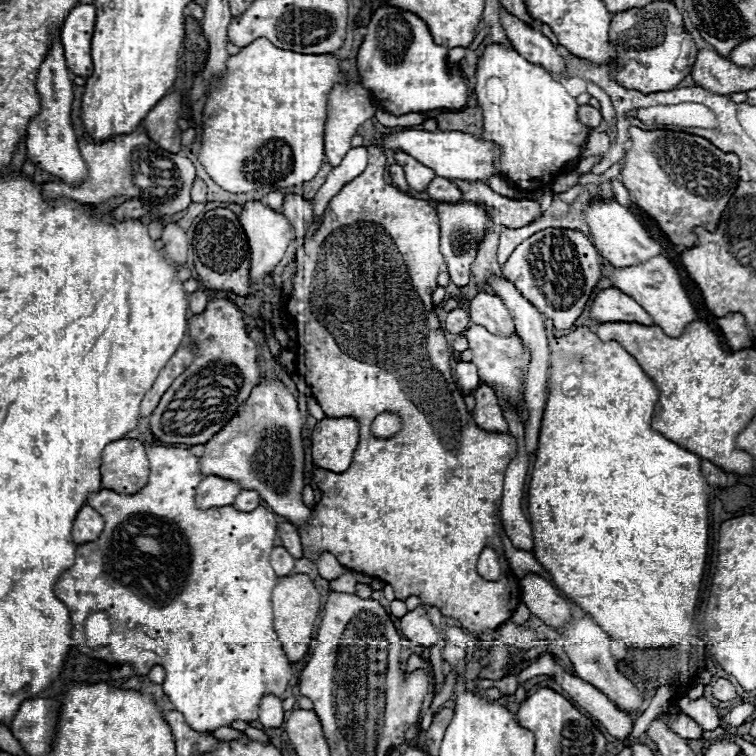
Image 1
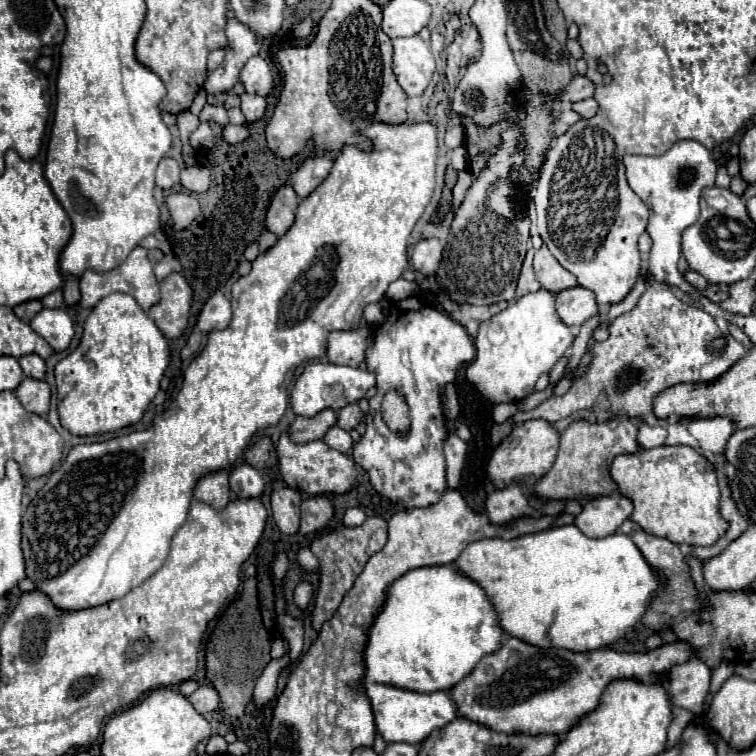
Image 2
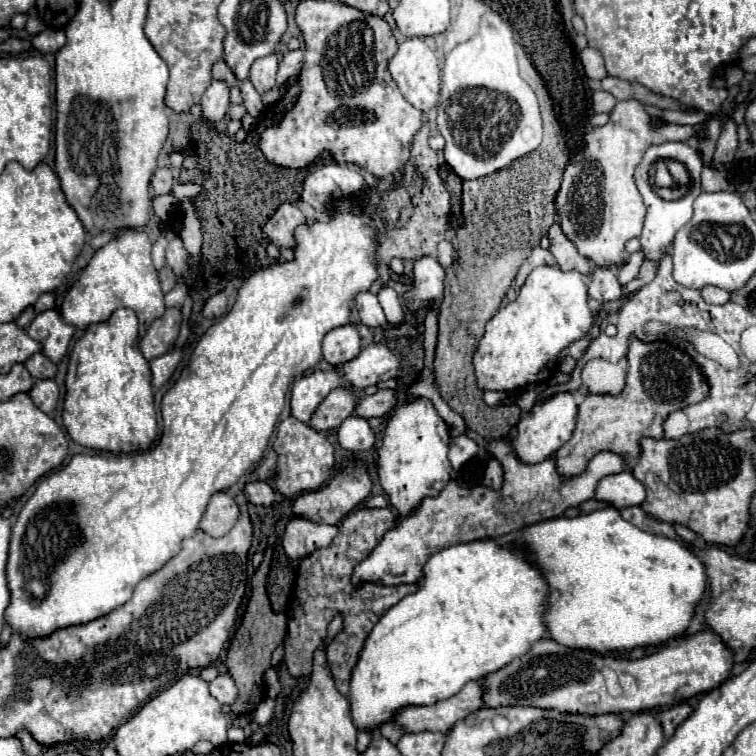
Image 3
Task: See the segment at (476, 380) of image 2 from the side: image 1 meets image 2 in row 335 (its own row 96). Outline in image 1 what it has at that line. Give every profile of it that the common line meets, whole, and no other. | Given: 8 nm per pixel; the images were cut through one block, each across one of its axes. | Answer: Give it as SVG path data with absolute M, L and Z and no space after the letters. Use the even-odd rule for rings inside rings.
M486 46L476 70L476 96L484 112L482 138L500 144L500 170L522 190L548 186L554 174L580 160L590 128L578 120L576 100L550 72L530 64L516 50Z

